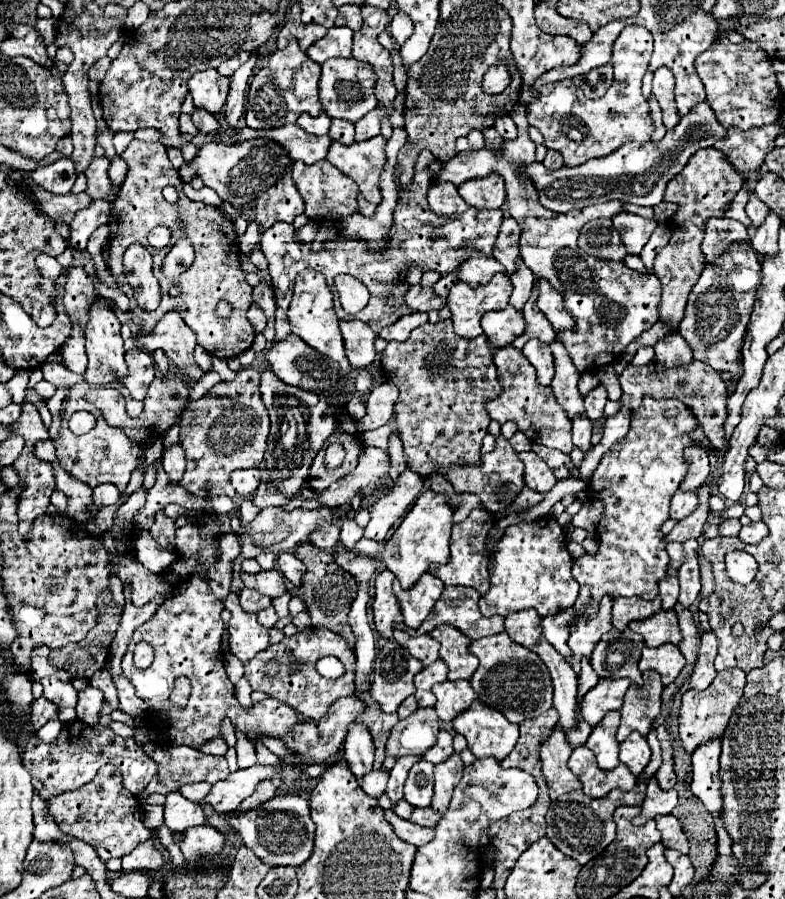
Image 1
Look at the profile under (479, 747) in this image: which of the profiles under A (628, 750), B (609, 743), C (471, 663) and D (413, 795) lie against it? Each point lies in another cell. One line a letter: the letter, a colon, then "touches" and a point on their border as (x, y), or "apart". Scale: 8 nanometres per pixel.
A: apart
B: apart
C: apart
D: apart

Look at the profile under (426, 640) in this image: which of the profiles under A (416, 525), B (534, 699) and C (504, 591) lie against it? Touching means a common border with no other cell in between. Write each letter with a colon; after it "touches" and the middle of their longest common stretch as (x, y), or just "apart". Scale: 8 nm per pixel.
A: apart
B: apart
C: apart

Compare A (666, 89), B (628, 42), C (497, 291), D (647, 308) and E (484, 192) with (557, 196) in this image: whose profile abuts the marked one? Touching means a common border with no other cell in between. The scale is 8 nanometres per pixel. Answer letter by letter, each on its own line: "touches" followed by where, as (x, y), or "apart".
A: touches (675, 125)
B: touches (606, 154)
C: apart
D: touches (555, 209)
E: apart

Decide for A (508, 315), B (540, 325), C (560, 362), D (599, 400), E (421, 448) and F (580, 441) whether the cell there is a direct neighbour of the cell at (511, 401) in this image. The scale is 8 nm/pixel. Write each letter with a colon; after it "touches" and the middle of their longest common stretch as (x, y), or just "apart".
A: touches (502, 347)
B: touches (515, 347)
C: touches (558, 402)
D: apart
E: touches (499, 384)
F: touches (570, 433)

